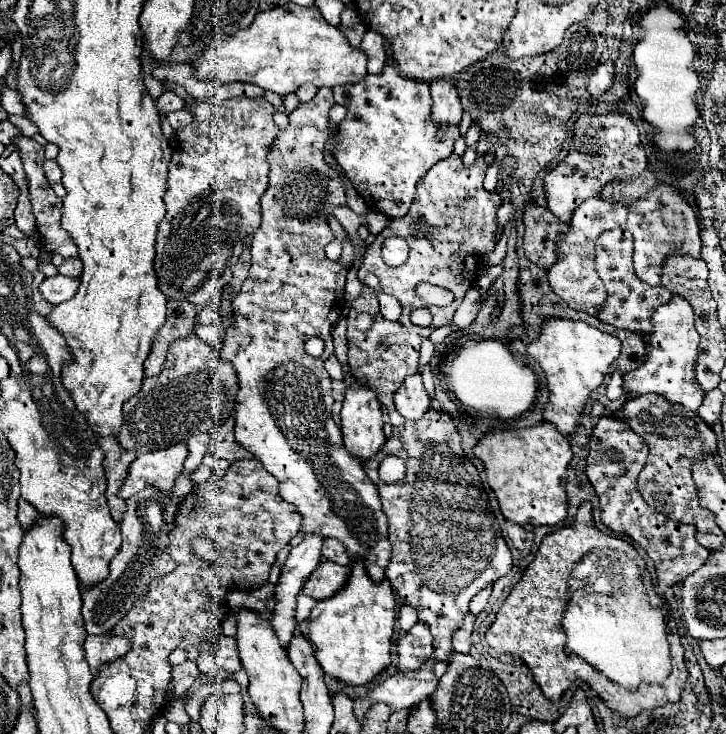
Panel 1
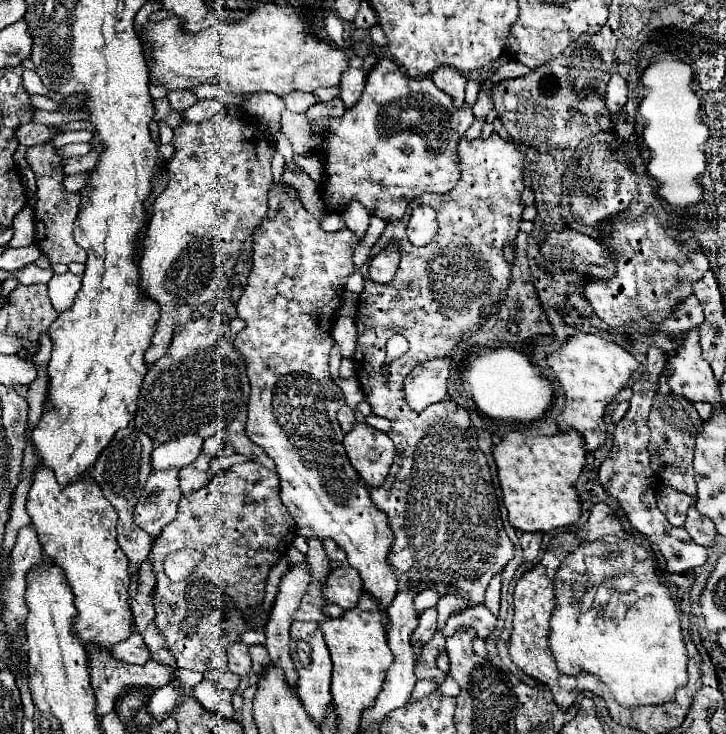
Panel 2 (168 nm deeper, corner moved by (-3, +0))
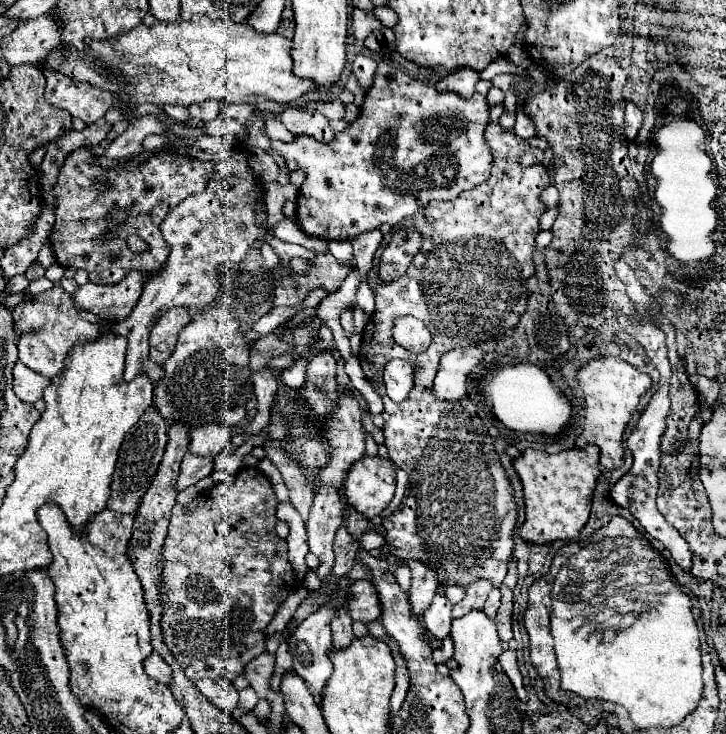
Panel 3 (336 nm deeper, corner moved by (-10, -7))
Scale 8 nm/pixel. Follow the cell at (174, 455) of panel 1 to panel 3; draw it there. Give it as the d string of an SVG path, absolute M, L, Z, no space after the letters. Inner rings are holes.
M206 425L190 431L190 447L188 451L202 457L216 457L224 451L232 439L230 427L224 425Z

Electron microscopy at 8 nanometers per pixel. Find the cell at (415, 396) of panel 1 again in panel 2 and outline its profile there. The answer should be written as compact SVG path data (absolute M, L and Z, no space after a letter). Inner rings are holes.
M437 358L419 364L405 378L405 398L415 412L439 402L447 394L451 358Z

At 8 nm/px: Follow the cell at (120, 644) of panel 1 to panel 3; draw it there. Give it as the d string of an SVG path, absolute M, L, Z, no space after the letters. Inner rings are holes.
M152 651L152 655L148 655L144 661L142 661L142 665L144 665L144 671L146 671L146 675L150 675L152 679L156 679L158 683L170 683L170 679L172 679L172 671L170 671L170 665L156 653L156 651Z

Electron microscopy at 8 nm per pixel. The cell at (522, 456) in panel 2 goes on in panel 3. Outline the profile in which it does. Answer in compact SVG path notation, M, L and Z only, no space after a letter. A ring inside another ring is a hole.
M586 445L582 449L566 449L556 455L548 455L546 451L536 451L536 449L526 449L518 459L514 459L514 469L522 481L524 487L524 505L526 505L526 521L520 527L520 537L530 543L550 543L558 539L572 539L576 537L582 527L588 521L590 515L590 501L592 501L592 491L596 477L600 475L600 465L598 465L598 447Z

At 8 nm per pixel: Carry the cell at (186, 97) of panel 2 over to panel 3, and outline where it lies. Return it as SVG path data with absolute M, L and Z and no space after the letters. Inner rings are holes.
M206 101L206 103L194 103L194 105L188 105L188 113L190 113L190 117L192 119L200 119L200 121L212 121L216 115L218 115L218 111L220 111L220 107L222 107L222 103L218 103L218 101Z

